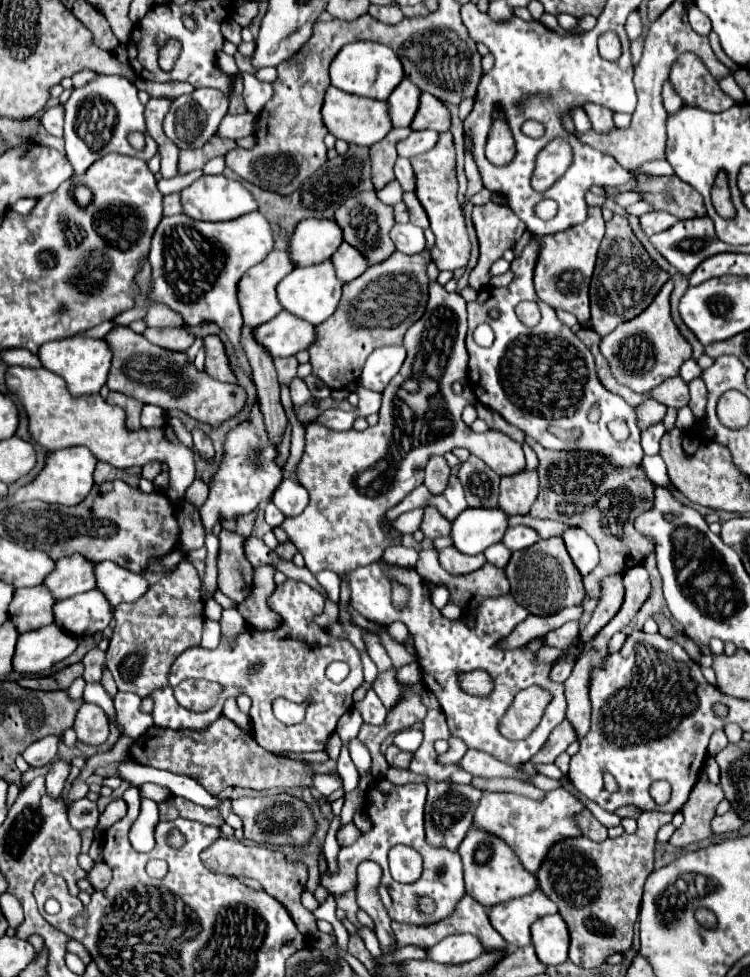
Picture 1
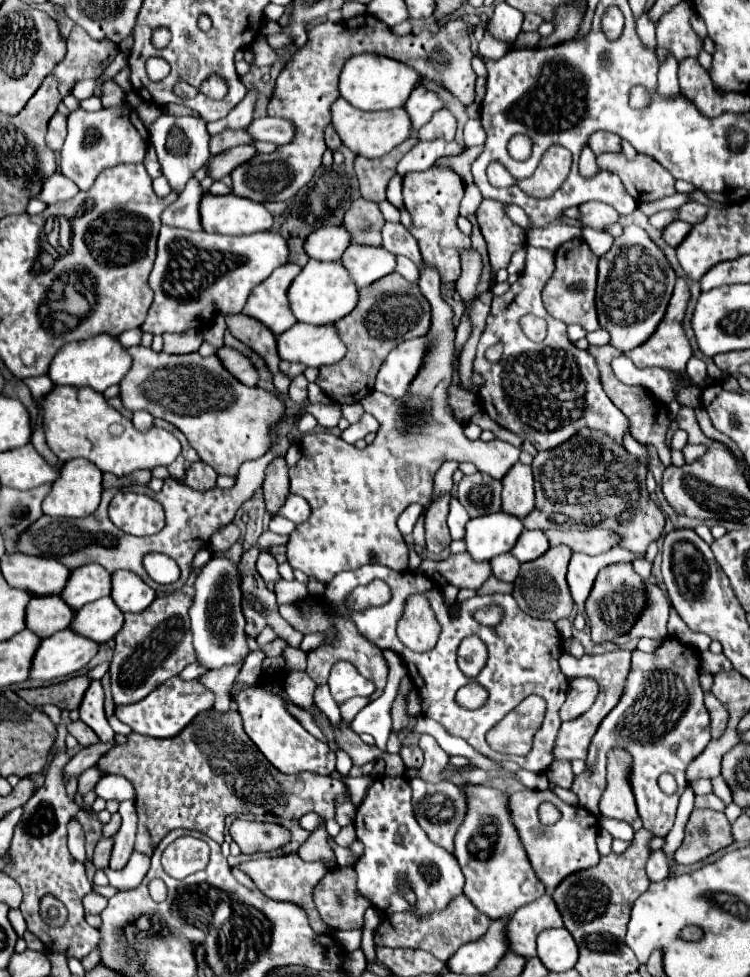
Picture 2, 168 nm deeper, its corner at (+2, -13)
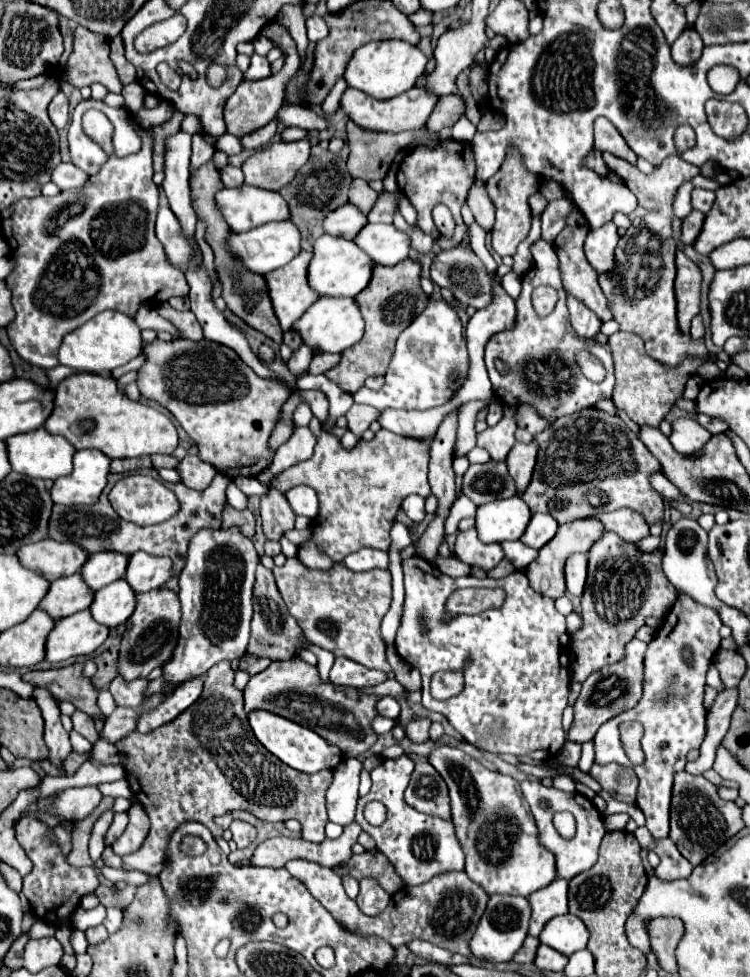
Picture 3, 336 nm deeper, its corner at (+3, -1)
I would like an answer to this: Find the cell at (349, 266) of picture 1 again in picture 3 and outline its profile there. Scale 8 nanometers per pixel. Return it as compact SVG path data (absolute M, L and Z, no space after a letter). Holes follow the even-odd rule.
M367 223L353 241L371 257L373 265L395 265L409 257L409 237L395 225Z

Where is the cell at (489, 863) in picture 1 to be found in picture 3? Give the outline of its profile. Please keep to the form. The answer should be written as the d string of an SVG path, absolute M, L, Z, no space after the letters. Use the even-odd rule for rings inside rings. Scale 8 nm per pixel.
M437 747L429 755L429 759L431 759L431 765L441 773L441 777L445 779L445 783L449 787L451 809L453 809L451 821L455 825L455 835L457 835L457 839L461 843L463 853L465 853L465 873L473 883L483 887L483 891L487 895L501 893L501 895L527 897L533 891L549 885L557 877L555 867L553 867L555 859L553 859L553 855L549 855L549 851L545 851L537 843L535 819L533 819L533 815L529 811L529 803L521 795L519 783L513 777L485 769L479 761L471 759L461 749Z

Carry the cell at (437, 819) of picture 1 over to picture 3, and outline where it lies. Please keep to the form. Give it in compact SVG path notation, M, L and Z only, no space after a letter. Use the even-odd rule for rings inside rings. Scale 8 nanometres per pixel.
M417 763L411 775L411 783L405 791L405 801L427 815L451 819L449 789L443 777L429 763Z

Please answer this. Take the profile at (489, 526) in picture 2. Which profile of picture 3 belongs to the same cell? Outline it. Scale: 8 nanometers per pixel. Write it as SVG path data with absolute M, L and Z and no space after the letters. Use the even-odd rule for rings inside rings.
M515 495L481 505L475 515L475 529L483 543L503 543L519 539L529 519L531 511L527 503Z

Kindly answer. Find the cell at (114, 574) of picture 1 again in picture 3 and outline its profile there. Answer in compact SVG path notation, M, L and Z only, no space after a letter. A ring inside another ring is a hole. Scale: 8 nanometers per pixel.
M133 553L125 571L125 581L135 593L159 589L171 577L171 559L153 557L149 553Z

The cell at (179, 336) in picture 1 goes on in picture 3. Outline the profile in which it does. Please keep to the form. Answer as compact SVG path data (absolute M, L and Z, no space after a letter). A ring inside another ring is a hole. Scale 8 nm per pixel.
M159 303L157 313L161 317L165 317L167 321L171 321L183 339L193 339L193 341L203 339L201 325L199 325L197 317L193 315L193 311L177 311L169 303Z

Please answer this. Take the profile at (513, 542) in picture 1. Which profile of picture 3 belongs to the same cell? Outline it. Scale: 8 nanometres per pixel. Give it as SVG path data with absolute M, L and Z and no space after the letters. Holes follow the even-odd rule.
M537 513L529 521L529 527L525 529L525 535L521 535L519 541L523 541L527 547L541 549L547 541L553 539L553 535L557 533L557 527L559 527L559 523L551 515Z

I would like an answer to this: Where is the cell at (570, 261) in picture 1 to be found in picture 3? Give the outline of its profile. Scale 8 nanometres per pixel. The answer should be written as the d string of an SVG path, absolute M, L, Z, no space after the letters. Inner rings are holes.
M573 211L569 217L567 217L567 225L565 229L557 235L555 239L555 253L561 261L561 281L563 281L563 289L567 295L573 295L577 301L581 301L583 305L587 305L601 321L607 321L611 319L611 313L607 309L607 299L597 283L597 271L591 267L591 263L587 261L585 257L585 251L583 251L583 243L585 243L585 237L589 233L589 223L587 219L581 215L581 211Z

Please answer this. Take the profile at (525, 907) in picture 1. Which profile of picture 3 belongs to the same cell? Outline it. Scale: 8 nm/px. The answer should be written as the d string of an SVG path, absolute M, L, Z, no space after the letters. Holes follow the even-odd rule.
M555 879L547 887L531 893L527 901L531 907L529 935L539 935L549 919L567 913L567 881Z

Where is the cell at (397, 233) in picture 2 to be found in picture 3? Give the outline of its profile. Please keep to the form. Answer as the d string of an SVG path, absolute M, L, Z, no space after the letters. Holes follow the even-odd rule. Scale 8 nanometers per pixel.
M395 193L379 195L373 211L367 215L369 223L393 223L393 213L395 213L397 205L399 205L399 201L397 201Z

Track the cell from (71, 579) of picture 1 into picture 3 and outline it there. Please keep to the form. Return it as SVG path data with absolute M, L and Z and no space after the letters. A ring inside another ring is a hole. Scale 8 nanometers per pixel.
M99 551L89 555L85 565L81 567L81 577L89 589L97 591L103 585L109 585L125 575L129 557L115 551Z

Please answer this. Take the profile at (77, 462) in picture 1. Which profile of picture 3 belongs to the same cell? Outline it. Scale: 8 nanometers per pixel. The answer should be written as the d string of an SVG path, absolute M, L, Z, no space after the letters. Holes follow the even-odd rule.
M97 449L77 451L73 455L73 471L53 483L51 499L61 505L91 505L97 503L107 485L111 459Z

